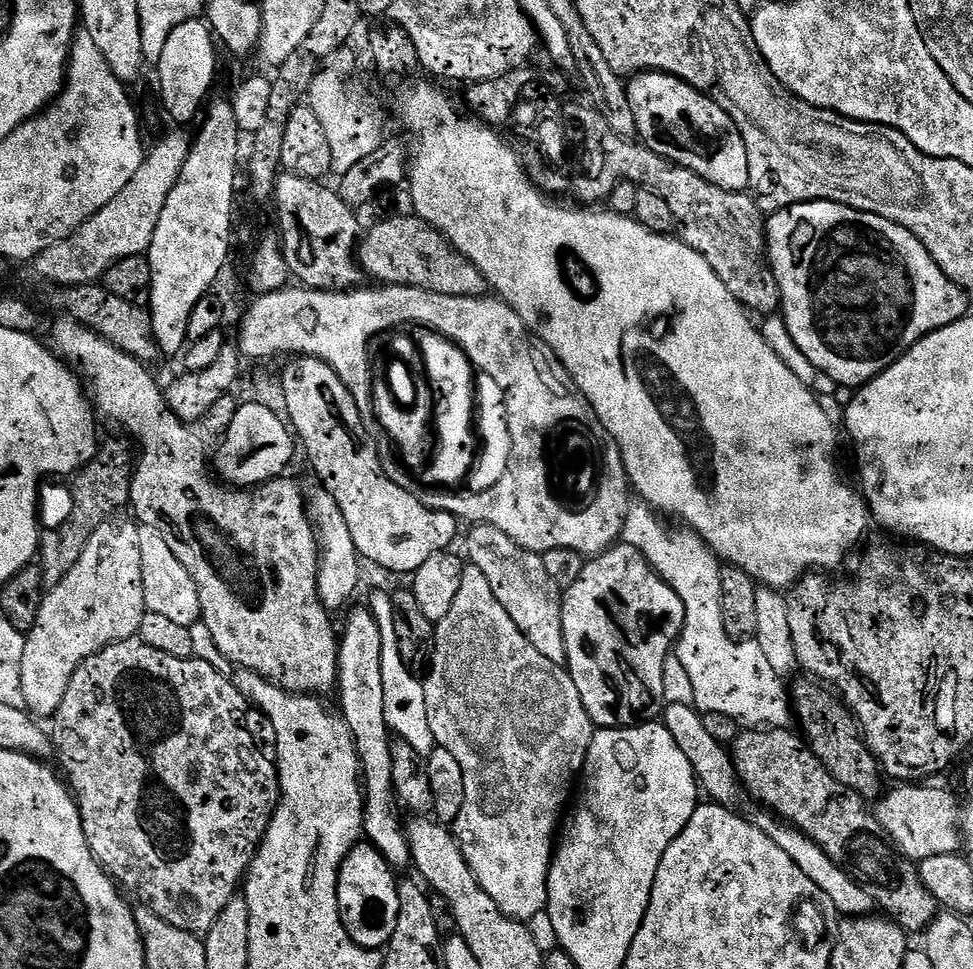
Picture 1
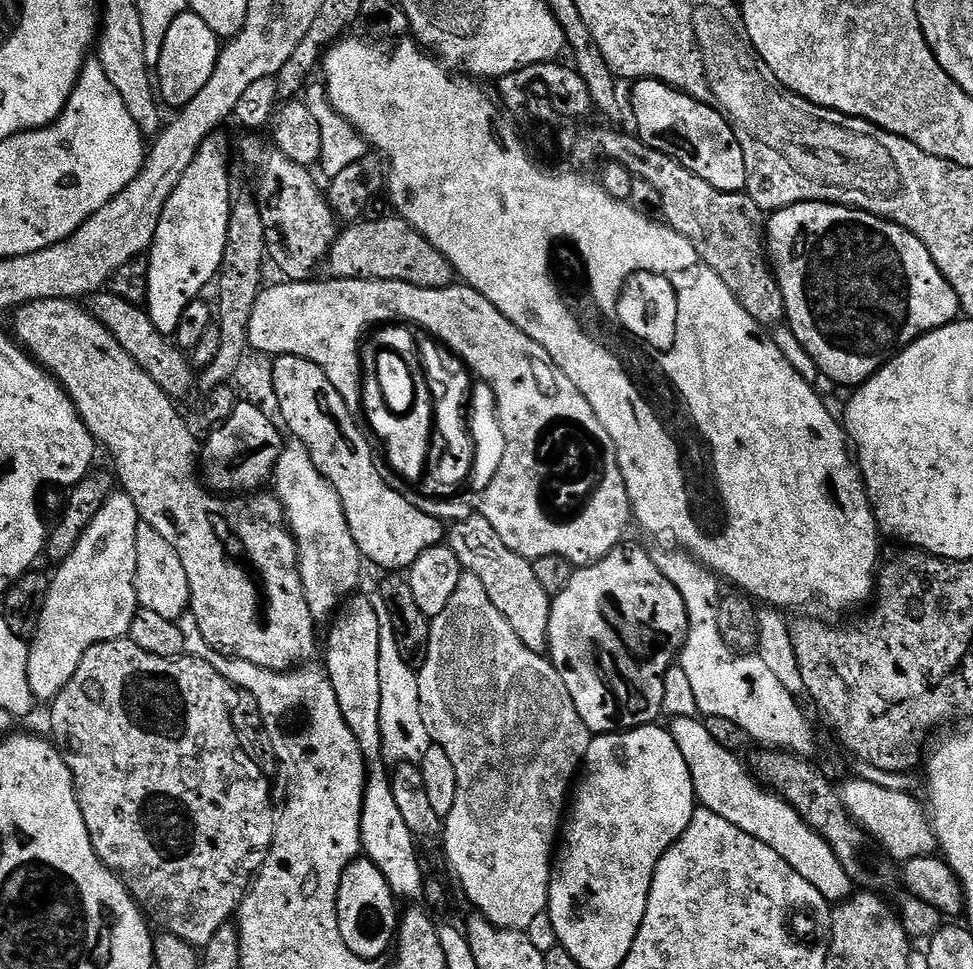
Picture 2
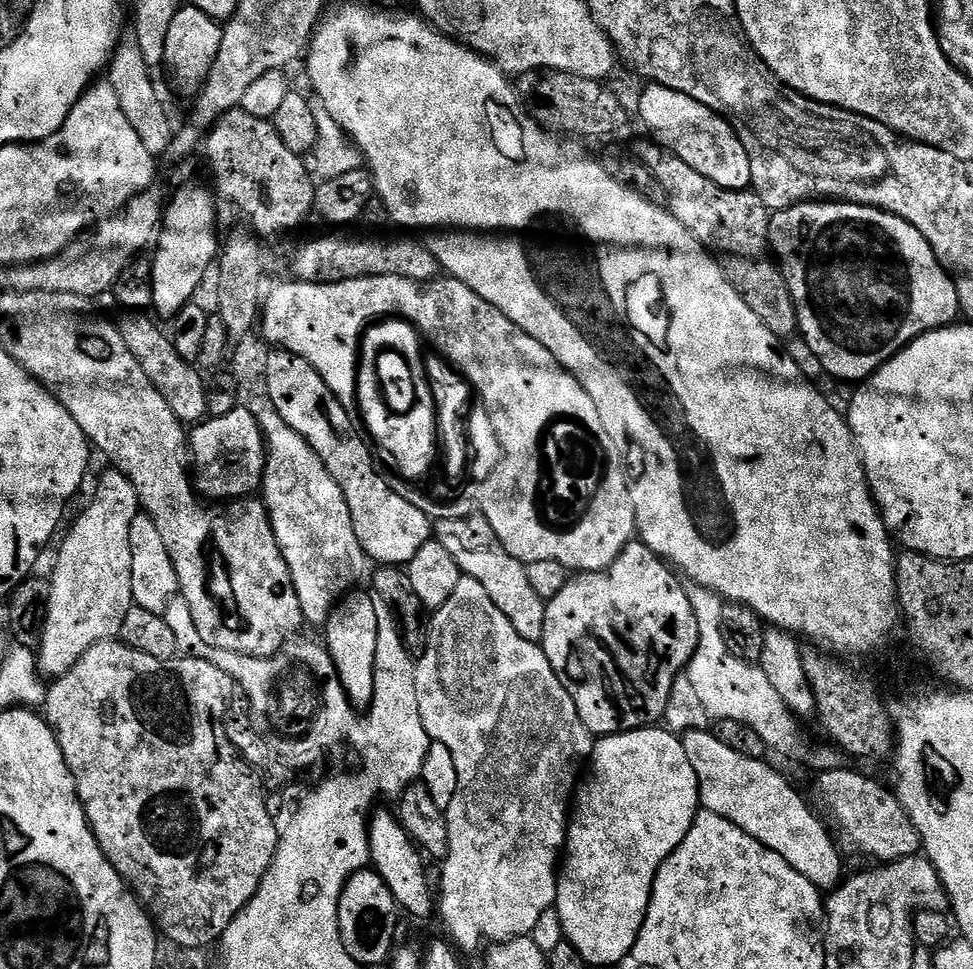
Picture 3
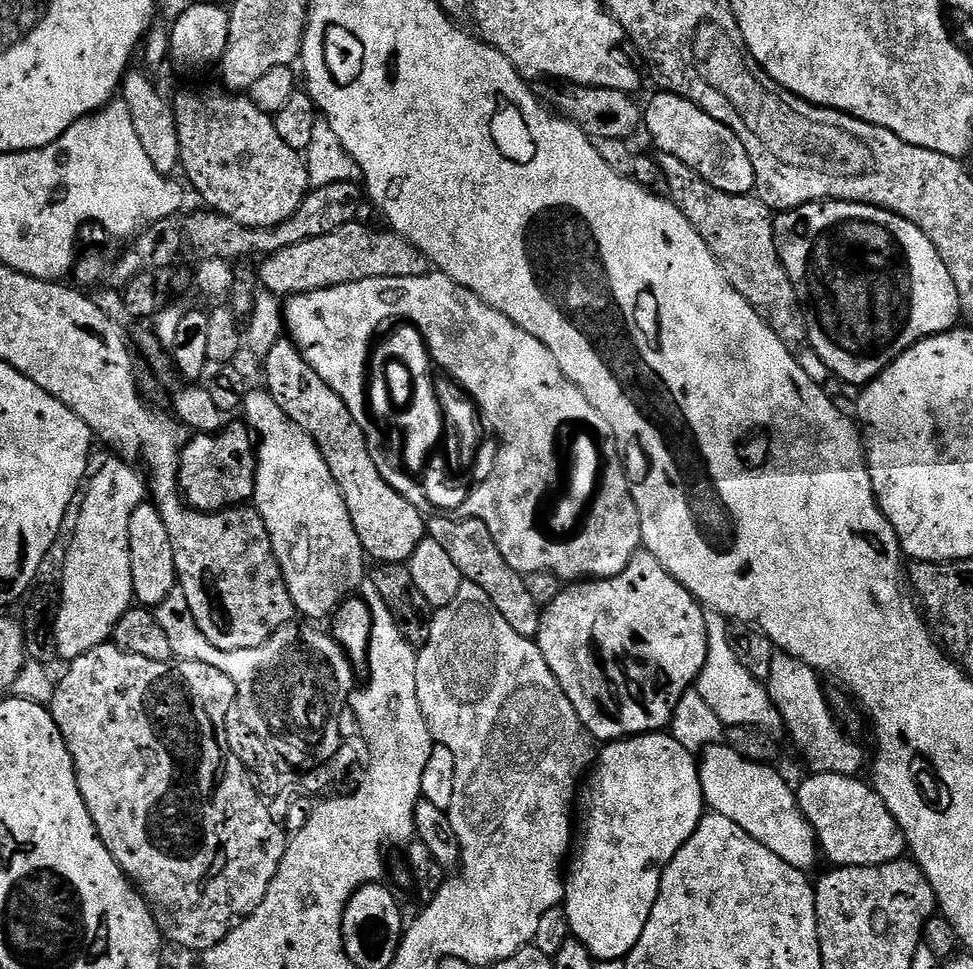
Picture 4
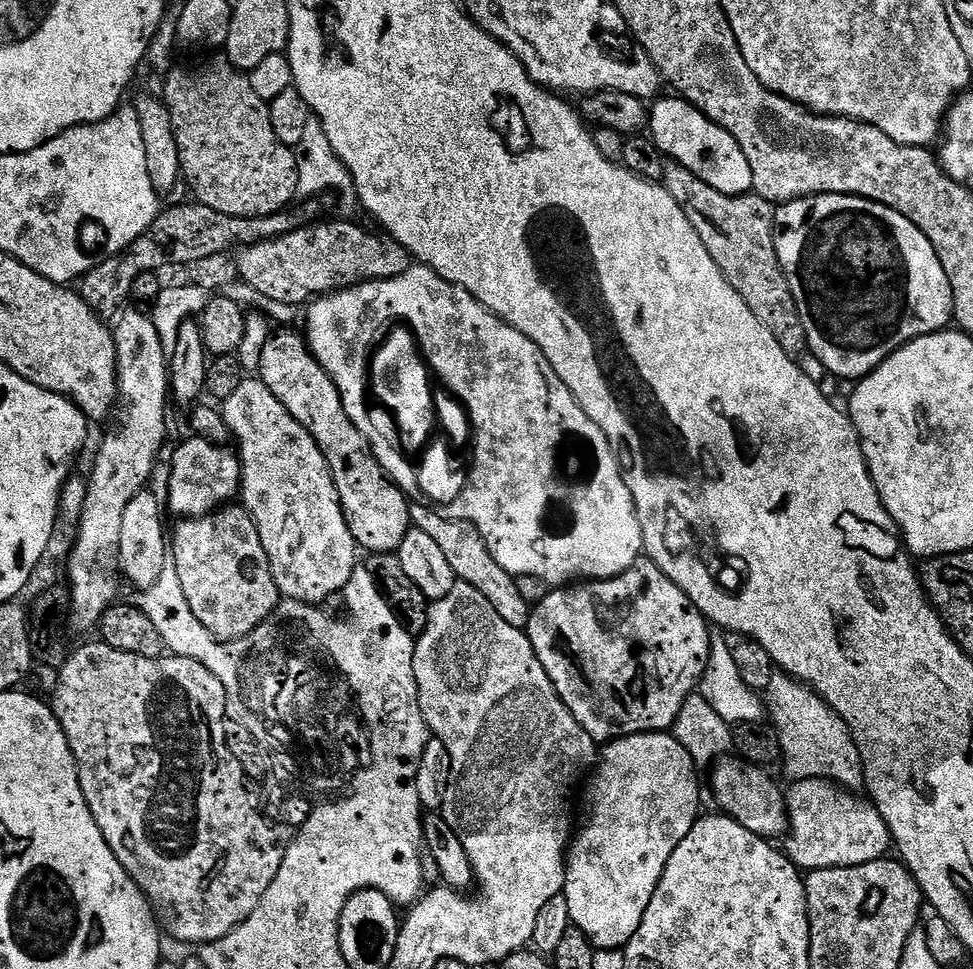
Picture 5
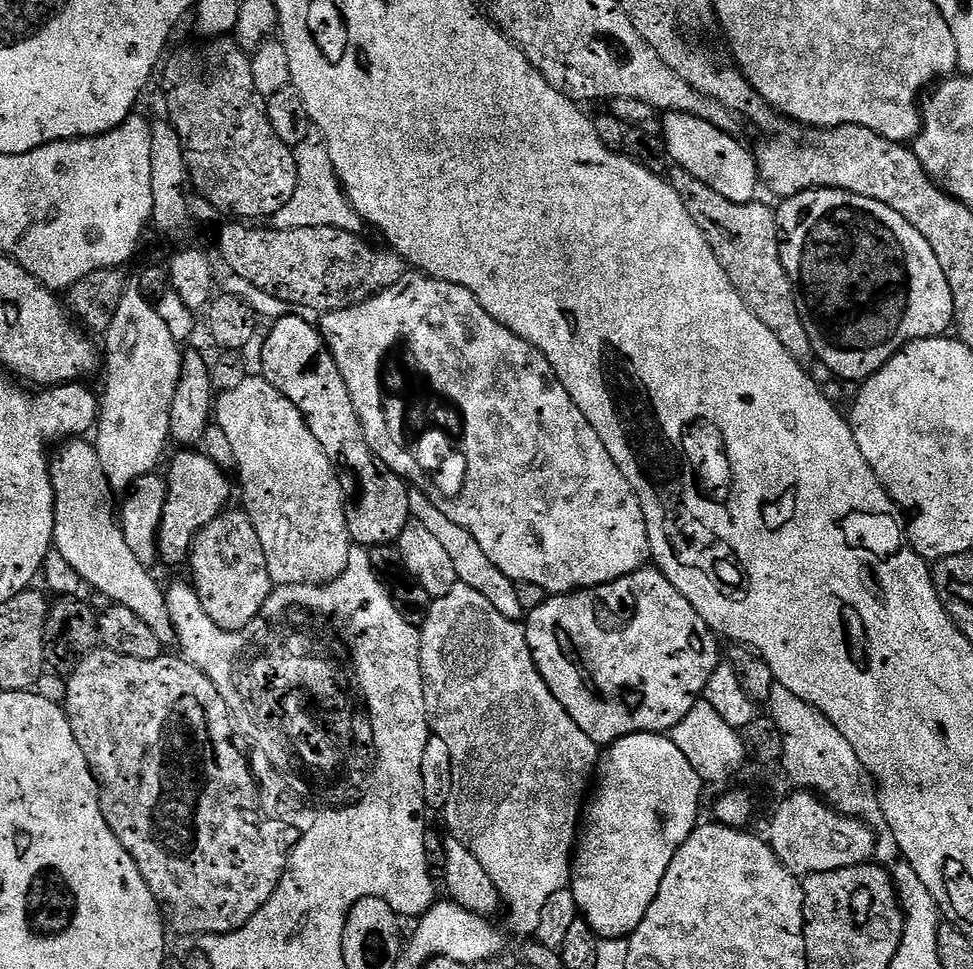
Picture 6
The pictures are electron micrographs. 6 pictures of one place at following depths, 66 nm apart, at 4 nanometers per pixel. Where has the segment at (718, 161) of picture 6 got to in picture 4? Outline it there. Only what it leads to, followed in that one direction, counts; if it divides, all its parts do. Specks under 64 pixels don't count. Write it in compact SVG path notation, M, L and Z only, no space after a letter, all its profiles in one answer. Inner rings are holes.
M663 90L643 109L642 124L652 135L657 149L666 154L674 154L678 162L686 162L690 170L694 170L710 186L735 196L749 195L755 189L754 166L750 166L750 154L746 154L746 146L722 122L710 118L706 110L702 110L694 102L672 92Z

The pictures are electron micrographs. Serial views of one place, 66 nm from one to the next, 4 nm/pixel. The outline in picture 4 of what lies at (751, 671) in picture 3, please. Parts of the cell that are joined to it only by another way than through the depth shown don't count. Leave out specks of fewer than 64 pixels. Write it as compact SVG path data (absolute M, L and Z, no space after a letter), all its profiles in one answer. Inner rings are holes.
M705 611L706 618L706 634L708 635L708 649L706 650L706 662L702 666L700 676L696 680L694 688L702 694L702 698L706 702L709 712L718 714L721 724L731 726L758 726L769 730L776 730L781 727L780 715L778 710L772 704L772 699L768 696L768 689L761 681L754 678L754 674L750 674L750 670L746 670L746 666L742 666L742 662L734 656L730 650L729 643L726 642L726 632L729 621L721 614L721 612Z

